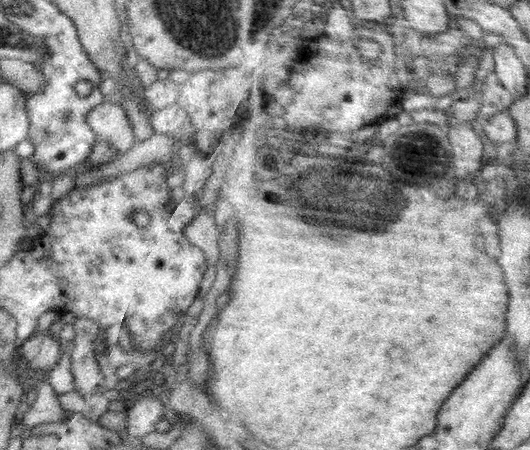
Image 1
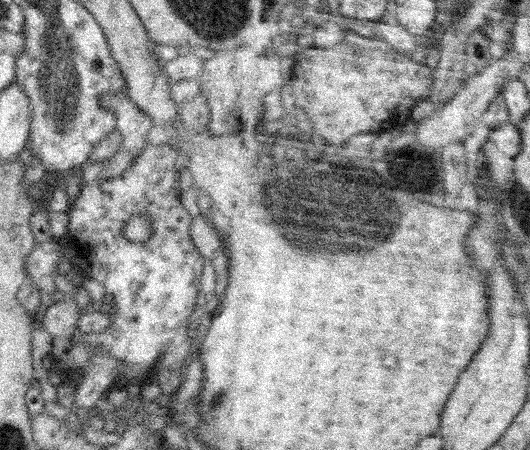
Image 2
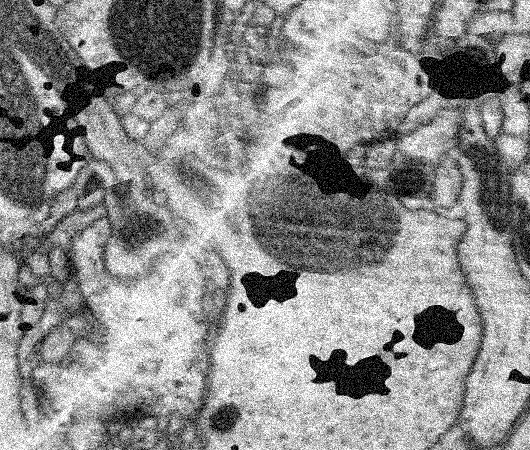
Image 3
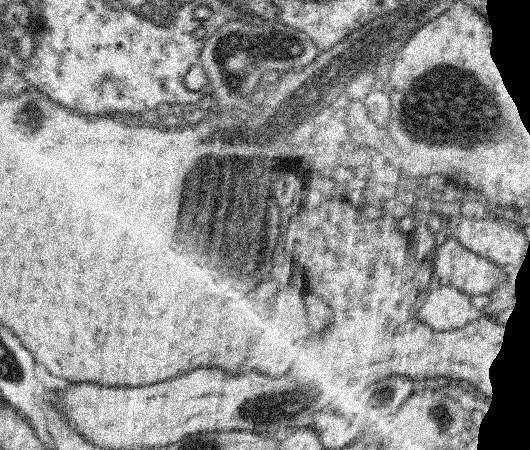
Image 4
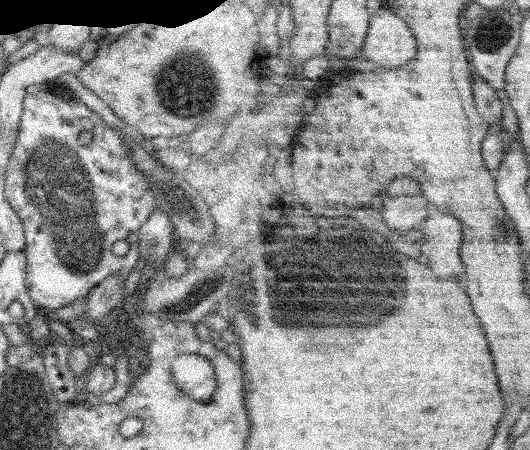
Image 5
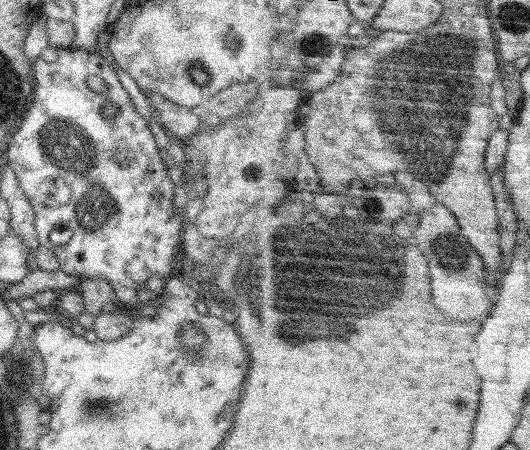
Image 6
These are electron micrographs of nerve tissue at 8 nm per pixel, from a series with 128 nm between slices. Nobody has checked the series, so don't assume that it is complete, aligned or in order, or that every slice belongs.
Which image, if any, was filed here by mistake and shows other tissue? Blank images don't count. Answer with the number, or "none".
none

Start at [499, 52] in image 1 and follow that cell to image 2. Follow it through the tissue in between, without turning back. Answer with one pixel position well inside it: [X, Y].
[522, 105]

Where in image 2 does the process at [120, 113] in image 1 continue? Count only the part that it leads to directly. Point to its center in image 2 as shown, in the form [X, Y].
[135, 126]

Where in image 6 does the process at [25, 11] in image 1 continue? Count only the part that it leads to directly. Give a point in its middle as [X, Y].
[98, 175]

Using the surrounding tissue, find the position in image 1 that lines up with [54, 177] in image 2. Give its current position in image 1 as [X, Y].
[40, 197]

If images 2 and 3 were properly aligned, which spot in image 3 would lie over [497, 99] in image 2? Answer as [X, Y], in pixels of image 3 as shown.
[492, 101]

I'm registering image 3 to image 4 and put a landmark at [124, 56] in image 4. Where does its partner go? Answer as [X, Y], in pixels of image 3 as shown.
[154, 330]

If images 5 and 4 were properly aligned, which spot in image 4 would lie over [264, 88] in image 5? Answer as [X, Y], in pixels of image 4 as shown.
[424, 179]

